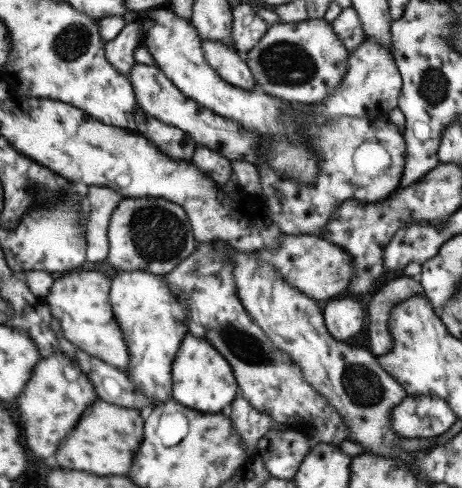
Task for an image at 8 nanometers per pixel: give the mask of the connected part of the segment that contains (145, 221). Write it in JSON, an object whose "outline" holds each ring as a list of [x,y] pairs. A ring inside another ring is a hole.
{"outline":[[[155,196],[121,198],[109,216],[106,262],[116,270],[166,275],[193,250],[196,241],[183,208]]]}

